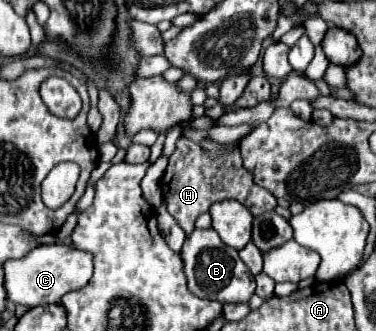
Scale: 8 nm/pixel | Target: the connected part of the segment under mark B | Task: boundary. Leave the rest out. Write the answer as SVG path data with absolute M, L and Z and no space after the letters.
M194 230L190 236L186 236L186 242L182 246L182 262L184 272L188 278L188 288L192 294L208 300L218 300L222 304L226 302L248 302L254 294L256 282L252 282L252 274L248 272L246 264L240 260L238 250L228 248L220 236L216 236L216 230Z

